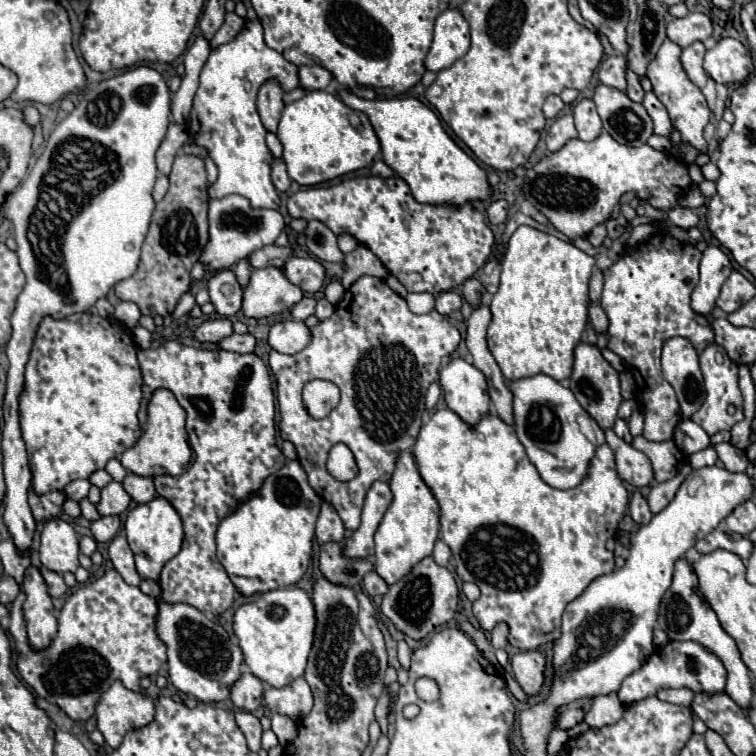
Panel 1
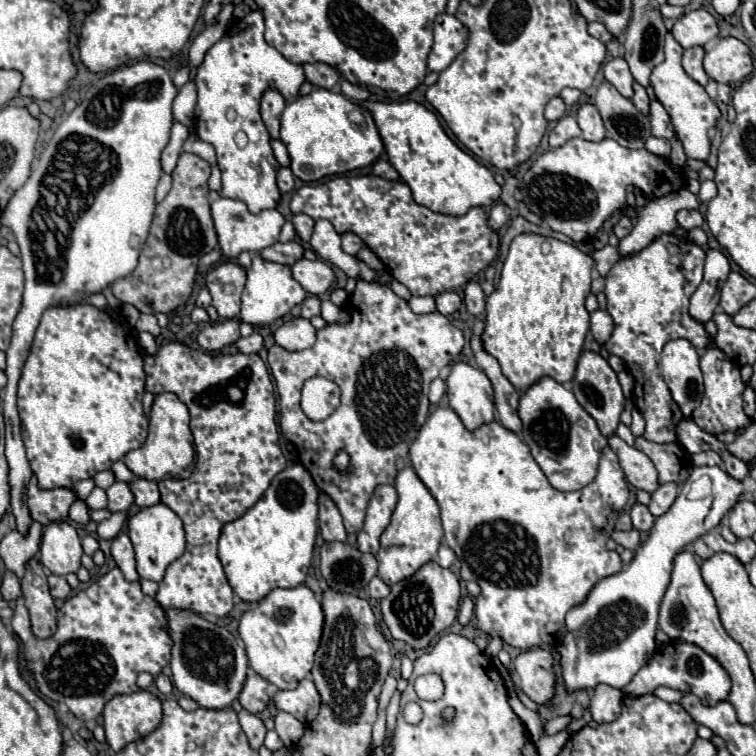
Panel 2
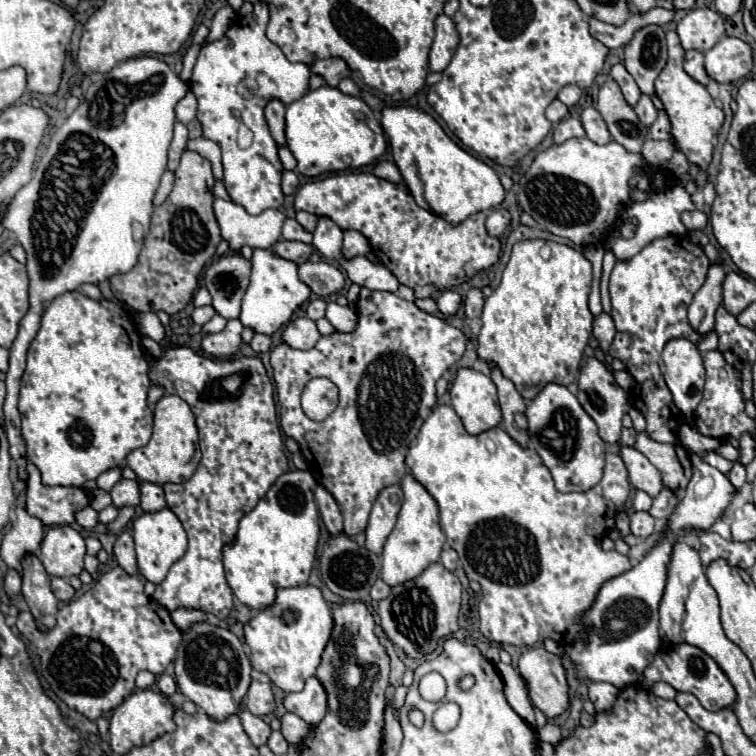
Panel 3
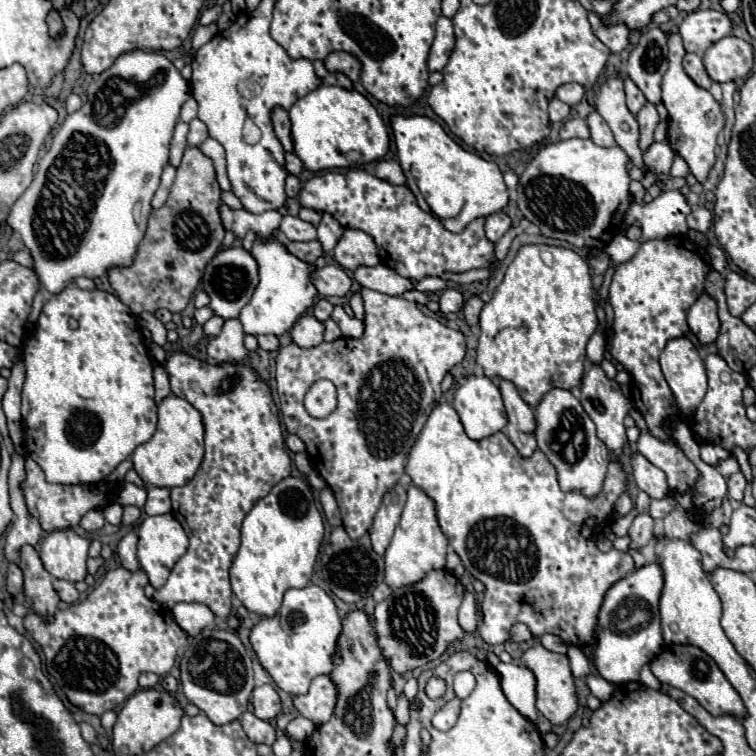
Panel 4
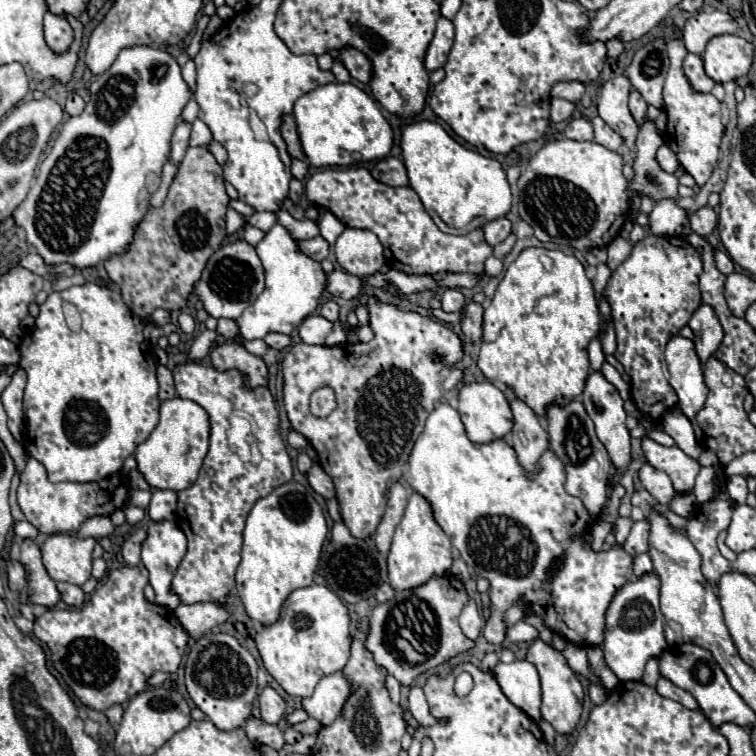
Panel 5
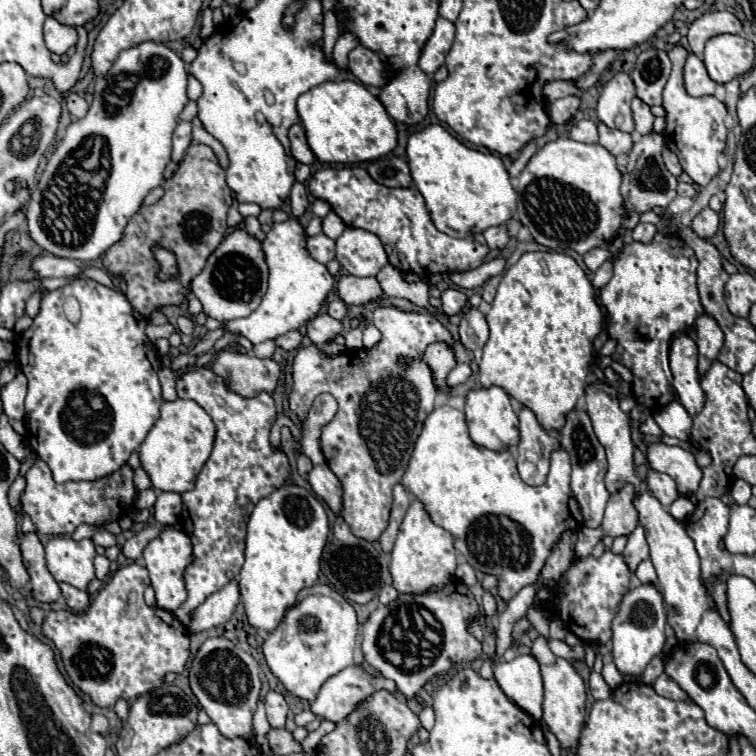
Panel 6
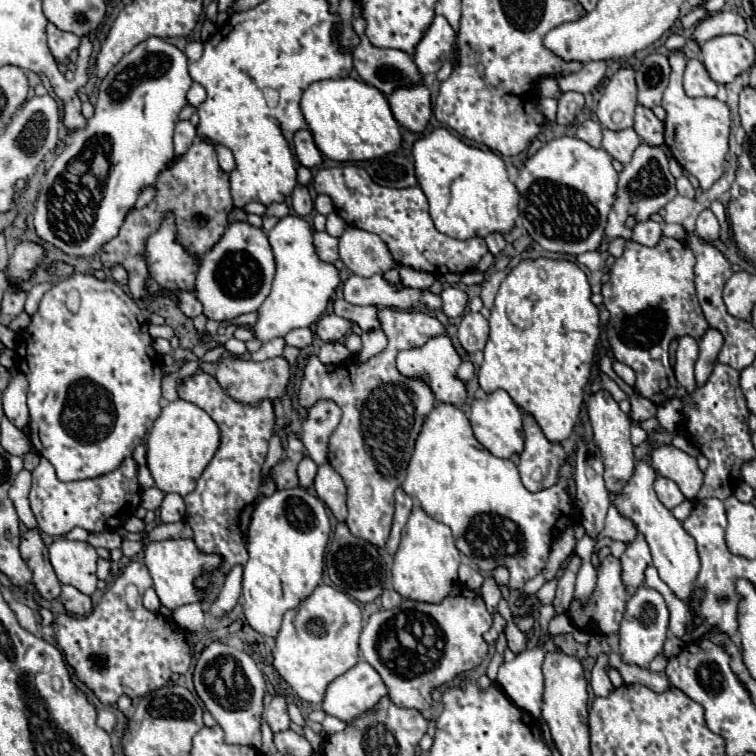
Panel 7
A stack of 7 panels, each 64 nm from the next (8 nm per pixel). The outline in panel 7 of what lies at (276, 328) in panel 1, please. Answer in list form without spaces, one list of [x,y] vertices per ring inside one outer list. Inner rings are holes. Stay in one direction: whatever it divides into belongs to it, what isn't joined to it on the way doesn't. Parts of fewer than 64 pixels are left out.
[[[324,314],[318,318],[314,334],[324,342],[336,342],[336,340],[342,340],[350,332],[350,328],[352,328],[352,322],[336,314]]]

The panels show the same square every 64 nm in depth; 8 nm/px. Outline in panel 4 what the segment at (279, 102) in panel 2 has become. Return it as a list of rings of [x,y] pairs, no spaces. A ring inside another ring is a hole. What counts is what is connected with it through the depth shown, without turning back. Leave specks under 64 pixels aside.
[[[276,106],[270,114],[272,118],[272,126],[274,126],[274,134],[280,140],[280,144],[284,146],[286,152],[292,152],[292,138],[290,138],[290,124],[288,124],[288,112],[280,106]]]

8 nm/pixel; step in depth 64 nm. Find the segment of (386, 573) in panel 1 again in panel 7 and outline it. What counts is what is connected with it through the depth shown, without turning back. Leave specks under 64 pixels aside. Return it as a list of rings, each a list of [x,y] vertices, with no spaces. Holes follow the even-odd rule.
[[[414,506],[410,512],[410,518],[402,530],[402,540],[400,546],[394,554],[394,564],[392,564],[392,584],[394,590],[410,600],[442,600],[444,596],[448,596],[448,592],[452,590],[452,584],[456,582],[458,576],[458,566],[460,566],[460,552],[454,546],[454,536],[450,532],[448,526],[432,520],[420,506]]]

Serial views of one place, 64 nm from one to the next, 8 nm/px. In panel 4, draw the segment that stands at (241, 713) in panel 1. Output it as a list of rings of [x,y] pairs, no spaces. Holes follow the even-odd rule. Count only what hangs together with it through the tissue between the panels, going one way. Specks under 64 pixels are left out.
[[[250,710],[240,716],[240,724],[242,724],[242,728],[246,728],[246,736],[254,744],[268,744],[270,746],[276,740],[274,726],[270,722],[266,722],[266,720],[256,718]]]

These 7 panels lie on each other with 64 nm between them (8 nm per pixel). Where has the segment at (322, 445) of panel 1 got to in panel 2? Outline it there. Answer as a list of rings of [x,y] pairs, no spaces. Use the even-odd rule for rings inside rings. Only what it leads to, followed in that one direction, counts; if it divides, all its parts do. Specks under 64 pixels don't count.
[[[358,280],[356,290],[352,292],[350,300],[346,300],[344,310],[346,310],[346,314],[350,316],[350,320],[348,320],[346,324],[326,324],[322,330],[316,332],[316,342],[314,342],[314,346],[308,348],[308,350],[302,350],[302,352],[284,352],[284,348],[272,346],[272,348],[268,350],[268,364],[270,364],[272,378],[276,384],[277,396],[280,398],[280,428],[282,428],[284,438],[296,446],[300,464],[310,472],[310,476],[312,476],[318,492],[330,496],[330,498],[334,500],[334,504],[338,506],[338,510],[340,510],[340,514],[342,514],[342,518],[344,518],[346,532],[348,532],[348,534],[356,534],[364,524],[364,508],[368,506],[368,496],[372,496],[376,484],[392,484],[394,478],[396,478],[396,472],[408,464],[410,444],[412,444],[414,438],[418,436],[418,430],[420,430],[420,426],[424,424],[426,414],[428,414],[428,410],[430,410],[430,404],[428,404],[428,388],[430,388],[430,382],[432,382],[434,378],[438,378],[440,368],[444,368],[446,364],[450,364],[450,362],[454,360],[454,356],[460,354],[460,350],[462,350],[462,346],[464,346],[464,336],[462,336],[462,332],[460,332],[456,326],[452,326],[450,320],[448,320],[446,316],[442,316],[440,312],[430,312],[430,314],[422,314],[422,316],[414,314],[414,312],[408,308],[408,302],[406,302],[406,300],[398,298],[388,286],[378,284],[378,280],[372,280],[372,282]],[[312,376],[328,378],[328,380],[336,382],[336,384],[340,386],[340,390],[342,390],[342,402],[340,402],[340,406],[334,410],[334,414],[330,414],[330,416],[328,416],[326,420],[322,420],[322,422],[312,422],[312,420],[302,412],[302,408],[300,408],[302,382],[306,382],[306,380],[312,378]],[[338,450],[346,450],[346,452],[350,454],[350,458],[352,458],[352,472],[350,472],[350,474],[340,474],[340,472],[336,472],[334,468],[330,468],[330,460],[336,456]]]

